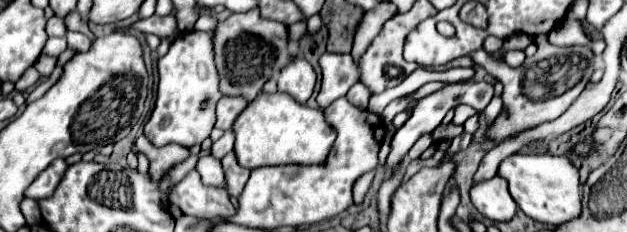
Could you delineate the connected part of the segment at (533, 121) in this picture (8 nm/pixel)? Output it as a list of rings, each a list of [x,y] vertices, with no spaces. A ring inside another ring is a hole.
[[[546,35],[536,37],[538,51],[536,55],[528,57],[522,67],[508,67],[504,61],[496,61],[492,55],[488,55],[484,49],[470,53],[468,57],[477,65],[482,65],[490,75],[494,75],[498,81],[504,83],[504,111],[496,119],[496,123],[488,129],[488,139],[506,139],[514,133],[520,133],[524,129],[536,127],[540,123],[552,121],[560,117],[582,93],[586,83],[590,81],[590,75],[594,71],[590,59],[594,57],[592,49],[586,45],[572,45],[572,47],[554,47],[548,43]]]

